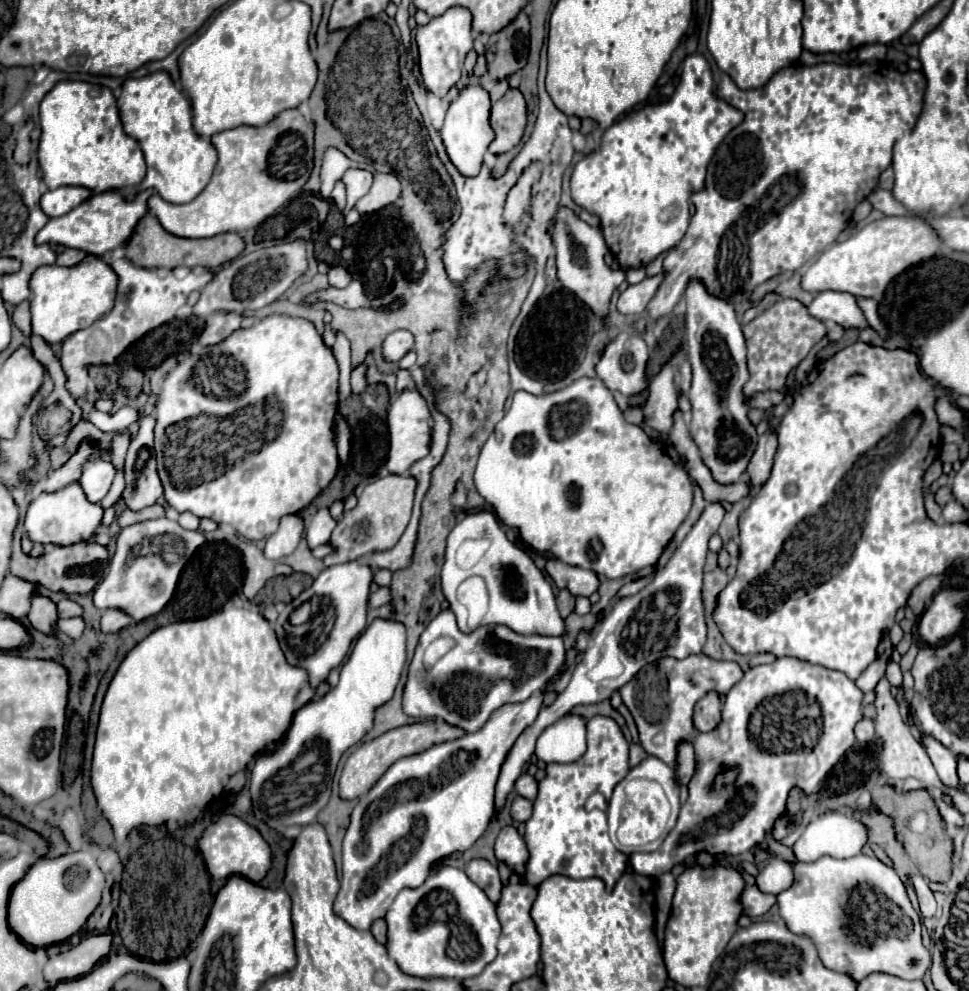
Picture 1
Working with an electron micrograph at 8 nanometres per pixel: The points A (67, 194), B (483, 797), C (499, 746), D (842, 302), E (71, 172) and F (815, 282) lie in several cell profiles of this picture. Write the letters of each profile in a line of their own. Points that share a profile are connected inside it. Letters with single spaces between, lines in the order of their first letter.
A
B C
D
E
F

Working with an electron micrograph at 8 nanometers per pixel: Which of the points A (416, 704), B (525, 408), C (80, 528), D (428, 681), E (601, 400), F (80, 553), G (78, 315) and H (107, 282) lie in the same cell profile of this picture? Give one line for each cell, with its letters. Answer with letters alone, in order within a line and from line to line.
A D
B E
C
F
G H

